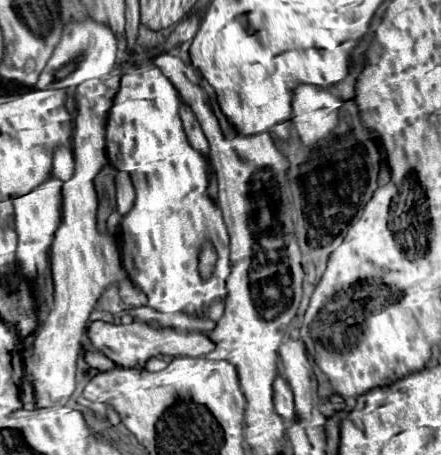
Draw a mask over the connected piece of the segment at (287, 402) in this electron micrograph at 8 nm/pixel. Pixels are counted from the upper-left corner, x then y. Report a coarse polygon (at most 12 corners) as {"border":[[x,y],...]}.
{"border":[[275,380],[275,410],[287,422],[297,418],[293,394]]}

